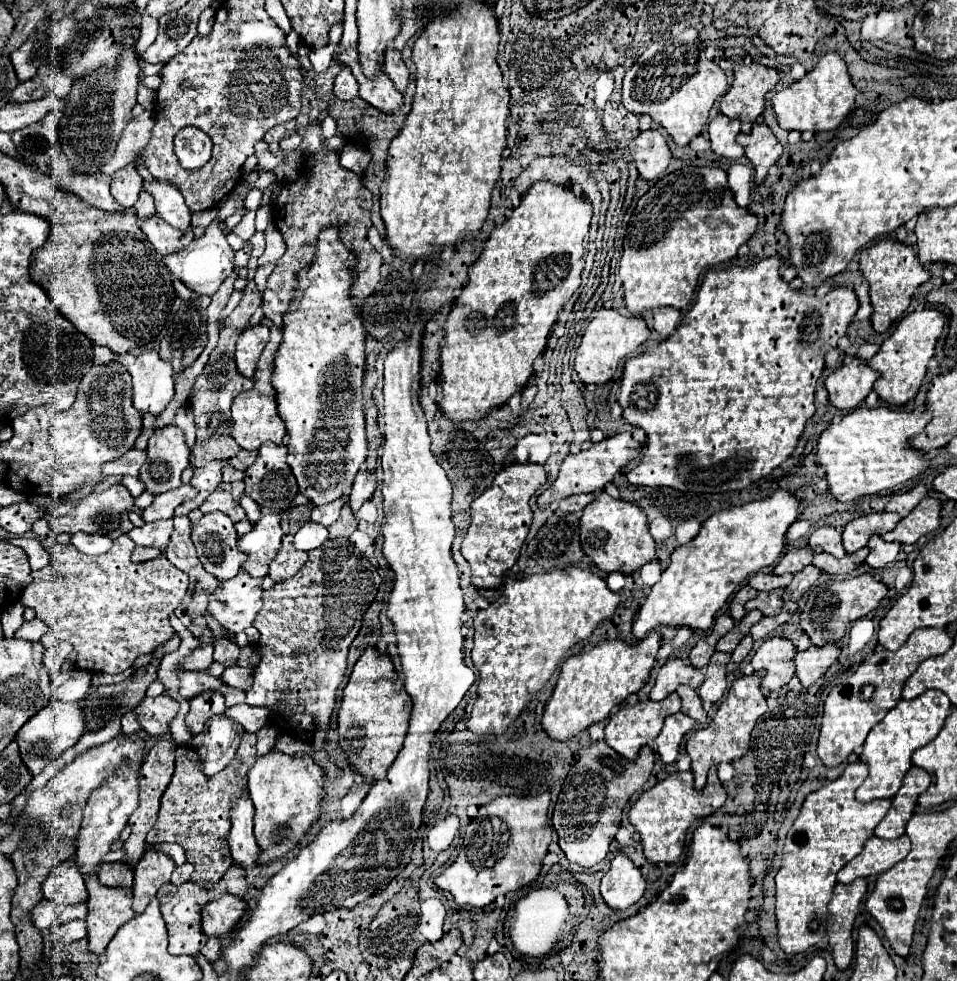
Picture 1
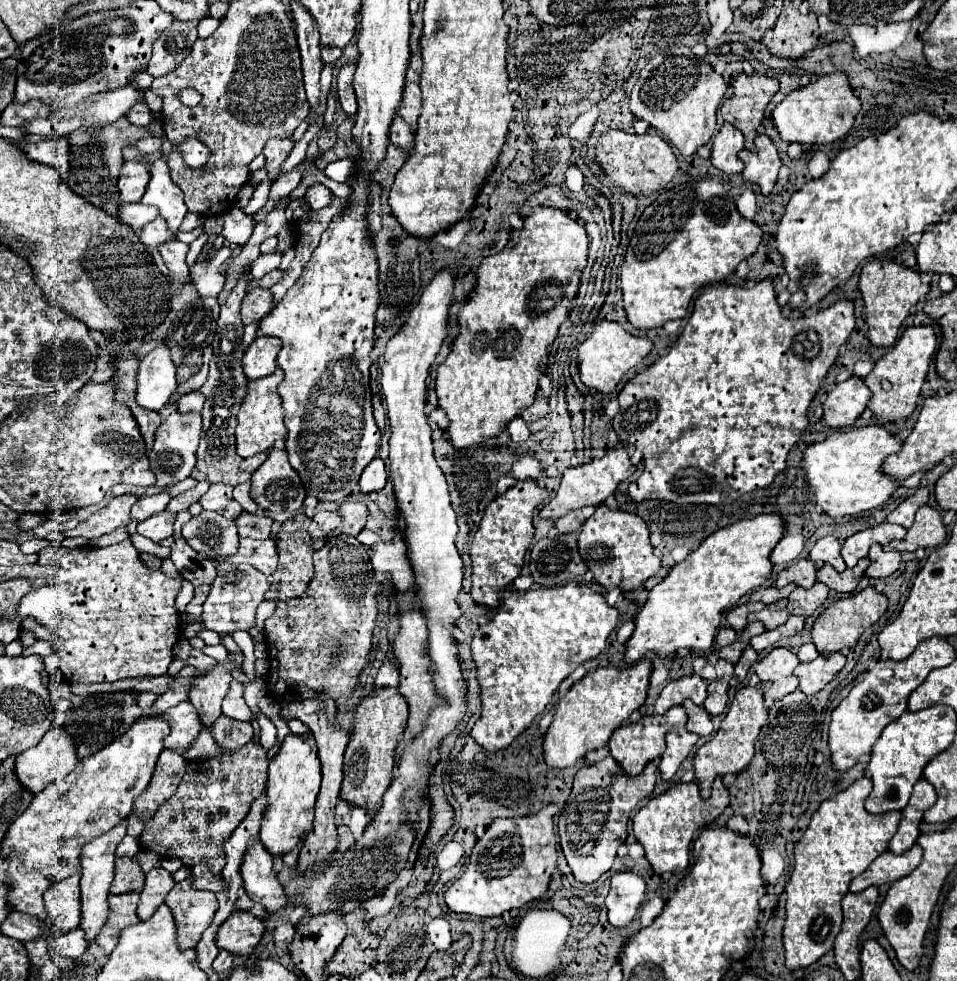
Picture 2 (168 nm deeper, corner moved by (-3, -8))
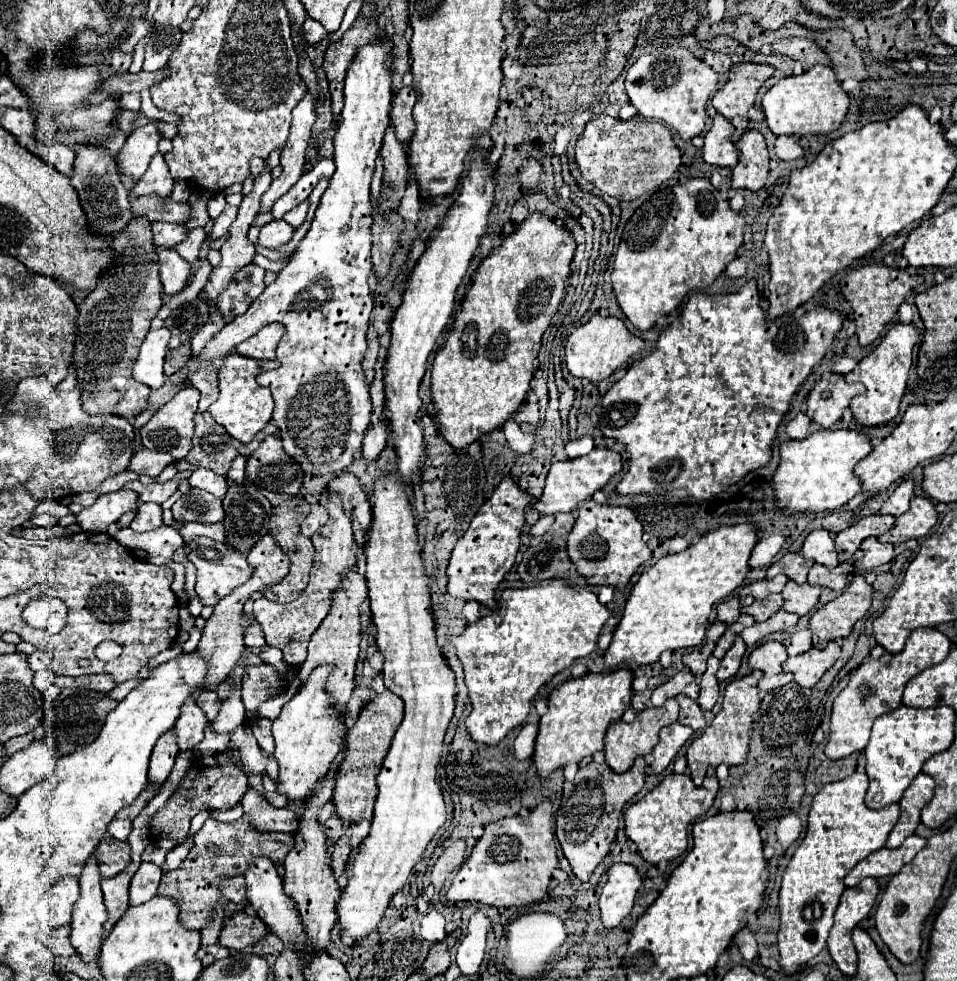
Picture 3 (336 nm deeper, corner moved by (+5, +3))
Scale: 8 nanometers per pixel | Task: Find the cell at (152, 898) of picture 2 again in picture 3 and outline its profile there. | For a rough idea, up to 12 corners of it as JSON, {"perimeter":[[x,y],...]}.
{"perimeter":[[143,862],[129,888],[129,904],[157,894],[163,870]]}

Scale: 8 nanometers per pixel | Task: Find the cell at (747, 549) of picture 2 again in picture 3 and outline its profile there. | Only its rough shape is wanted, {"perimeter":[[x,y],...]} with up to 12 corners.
{"perimeter":[[753,524],[719,526],[639,576],[605,666],[703,642],[749,574]]}

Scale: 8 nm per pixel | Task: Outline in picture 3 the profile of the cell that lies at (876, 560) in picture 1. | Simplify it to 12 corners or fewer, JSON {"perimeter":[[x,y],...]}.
{"perimeter":[[865,538],[861,564],[865,570],[893,560],[893,546]]}

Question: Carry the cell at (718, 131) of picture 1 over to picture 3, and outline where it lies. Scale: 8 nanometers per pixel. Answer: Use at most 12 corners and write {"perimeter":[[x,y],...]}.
{"perimeter":[[717,114],[705,134],[703,160],[735,166],[733,124]]}

